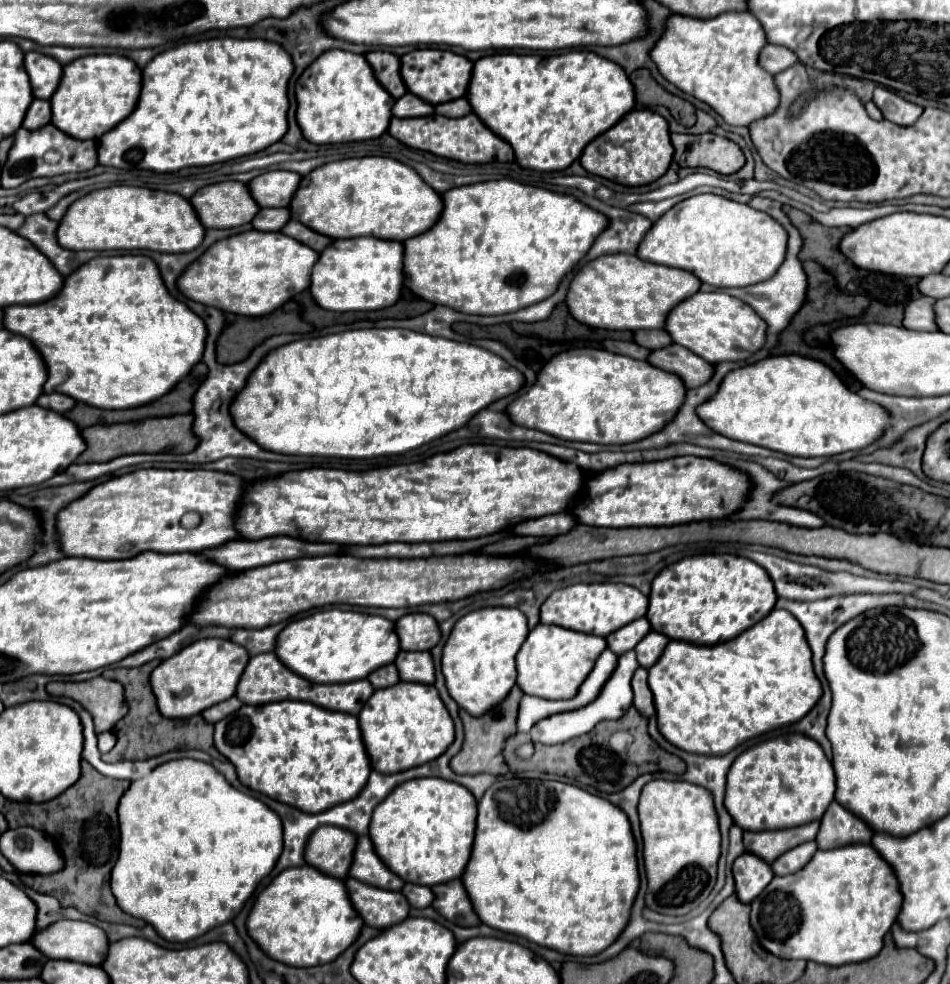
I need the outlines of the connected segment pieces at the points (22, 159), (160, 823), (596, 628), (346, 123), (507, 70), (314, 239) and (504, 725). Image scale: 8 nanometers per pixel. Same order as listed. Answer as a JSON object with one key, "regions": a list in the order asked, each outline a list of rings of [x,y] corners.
{"regions":[[[[45,125],[37,131],[19,129],[15,133],[15,143],[9,151],[9,159],[3,167],[1,183],[3,187],[19,187],[33,177],[53,177],[61,173],[81,173],[97,165],[97,141],[81,141],[61,133],[55,125]]],[[[177,759],[149,771],[123,793],[117,815],[121,841],[111,891],[125,913],[151,923],[171,943],[191,941],[231,921],[281,855],[281,819],[259,799],[231,787],[205,761]]],[[[579,583],[565,589],[555,591],[541,607],[541,623],[559,625],[571,631],[593,633],[599,637],[607,637],[609,633],[625,627],[627,623],[647,615],[649,599],[635,587],[625,583]]],[[[325,51],[297,81],[297,123],[311,143],[349,143],[381,137],[391,121],[393,97],[377,83],[363,55],[349,51]]],[[[591,51],[551,57],[513,53],[481,57],[473,67],[465,97],[481,121],[513,147],[517,163],[535,171],[567,169],[593,139],[635,107],[627,73]]],[[[293,219],[285,225],[285,229],[281,229],[281,233],[289,235],[289,237],[293,237],[297,241],[301,241],[303,245],[315,249],[317,253],[321,253],[321,249],[325,249],[333,241],[333,239],[329,239],[325,235],[319,235],[319,233],[311,231],[309,227],[305,227],[305,225],[301,225],[299,221],[293,221]]],[[[515,685],[511,689],[511,693],[507,695],[505,701],[501,701],[501,705],[493,707],[489,713],[485,713],[483,717],[473,717],[467,711],[459,711],[459,717],[463,721],[465,727],[465,743],[463,749],[451,759],[451,769],[455,773],[467,773],[467,775],[475,775],[475,773],[493,773],[493,775],[501,775],[507,773],[507,763],[501,757],[503,745],[505,741],[517,733],[517,711],[519,711],[519,701],[523,697],[523,691]]]]}

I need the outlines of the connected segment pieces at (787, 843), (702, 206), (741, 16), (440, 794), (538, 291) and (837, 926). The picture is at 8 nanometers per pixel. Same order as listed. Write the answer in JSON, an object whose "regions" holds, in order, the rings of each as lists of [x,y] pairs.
{"regions":[[[[813,821],[809,825],[793,827],[793,829],[779,829],[779,831],[745,831],[743,833],[743,845],[747,853],[753,853],[757,857],[763,857],[765,863],[773,863],[781,853],[805,843],[813,841],[817,835],[819,823]]],[[[695,195],[671,207],[643,237],[637,255],[679,267],[713,287],[747,287],[773,277],[785,259],[787,231],[767,213],[719,195]]],[[[729,11],[713,19],[671,15],[651,57],[667,81],[711,105],[725,123],[749,127],[753,121],[775,113],[779,105],[775,79],[759,65],[759,51],[765,45],[765,31],[749,11]]],[[[437,777],[411,779],[377,805],[369,837],[381,861],[405,883],[433,887],[463,875],[475,839],[475,819],[477,801],[469,789]]],[[[499,179],[499,181],[483,181],[483,183],[473,183],[473,185],[463,185],[461,189],[449,189],[449,193],[441,193],[441,201],[443,201],[443,211],[441,217],[437,219],[437,223],[427,231],[421,233],[413,239],[407,239],[403,243],[405,253],[403,253],[403,277],[405,277],[405,285],[421,299],[433,303],[433,305],[445,305],[455,309],[455,311],[463,311],[463,313],[475,313],[475,315],[501,315],[501,313],[513,313],[519,311],[523,307],[529,307],[533,303],[539,303],[543,299],[547,299],[549,295],[555,293],[561,277],[573,269],[573,265],[589,251],[589,245],[593,245],[597,233],[601,233],[601,229],[605,227],[607,217],[603,217],[601,213],[595,213],[593,209],[587,209],[587,205],[581,205],[575,197],[571,195],[559,195],[547,189],[539,189],[539,187],[529,187],[529,185],[521,185],[517,181],[511,179]]],[[[845,845],[829,851],[817,851],[797,873],[773,877],[763,893],[751,901],[751,927],[759,943],[781,959],[805,959],[837,967],[867,961],[881,951],[883,937],[899,915],[901,899],[893,869],[881,861],[879,853],[871,849],[871,845]]]]}

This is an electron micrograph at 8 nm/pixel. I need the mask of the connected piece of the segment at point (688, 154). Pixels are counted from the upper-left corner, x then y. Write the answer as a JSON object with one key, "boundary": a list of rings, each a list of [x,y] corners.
{"boundary":[[[703,133],[703,135],[671,135],[677,163],[705,163],[707,169],[713,169],[721,175],[737,173],[745,165],[743,151],[733,141]]]}

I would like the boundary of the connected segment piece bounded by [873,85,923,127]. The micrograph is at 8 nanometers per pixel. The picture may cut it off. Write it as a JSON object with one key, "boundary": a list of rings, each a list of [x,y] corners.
{"boundary":[[[881,85],[875,87],[873,103],[881,109],[881,113],[883,113],[883,117],[887,121],[893,121],[893,123],[897,123],[901,127],[913,125],[919,119],[919,115],[923,113],[923,107],[901,99],[895,91],[889,91],[889,89],[881,87]]]}

